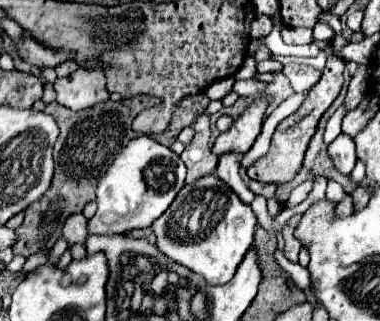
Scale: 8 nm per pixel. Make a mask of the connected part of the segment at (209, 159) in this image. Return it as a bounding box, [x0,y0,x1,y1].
[181,113,219,183]

